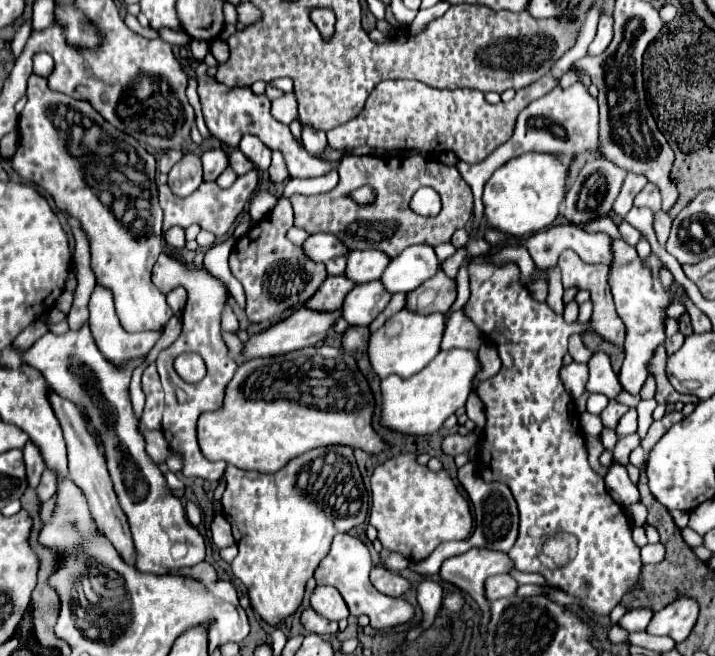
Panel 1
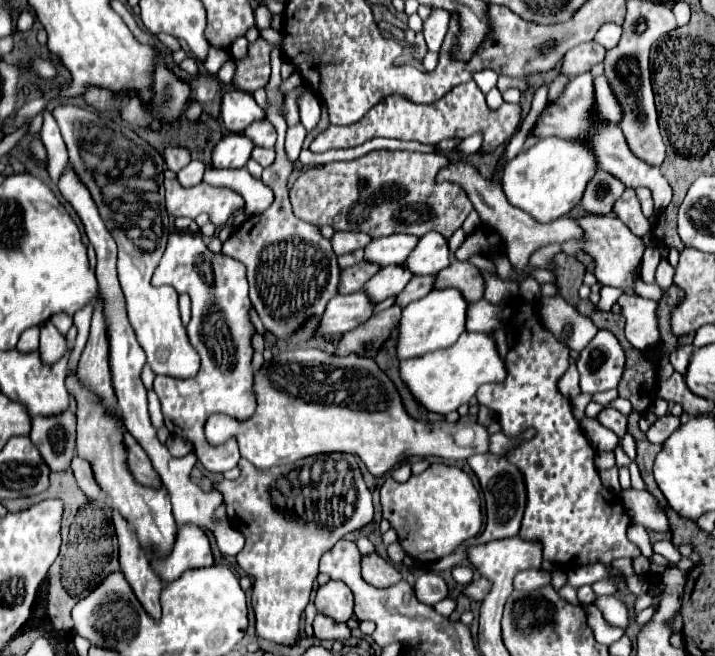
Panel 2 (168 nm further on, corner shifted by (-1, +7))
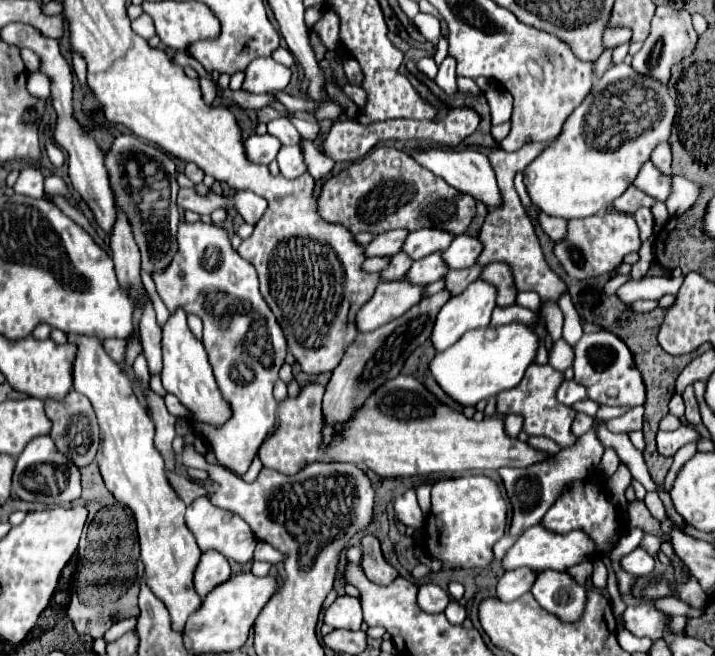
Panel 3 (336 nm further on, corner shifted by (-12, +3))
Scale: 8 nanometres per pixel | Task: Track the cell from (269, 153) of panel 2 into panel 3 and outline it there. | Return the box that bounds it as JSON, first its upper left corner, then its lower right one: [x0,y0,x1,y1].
[278,145,306,179]

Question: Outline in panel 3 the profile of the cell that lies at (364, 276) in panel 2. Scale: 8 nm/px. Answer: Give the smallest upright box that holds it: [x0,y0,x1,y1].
[380,253,412,281]

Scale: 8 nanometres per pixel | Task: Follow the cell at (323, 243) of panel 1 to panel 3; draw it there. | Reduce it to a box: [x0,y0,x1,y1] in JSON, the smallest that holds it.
[366,229,408,257]

